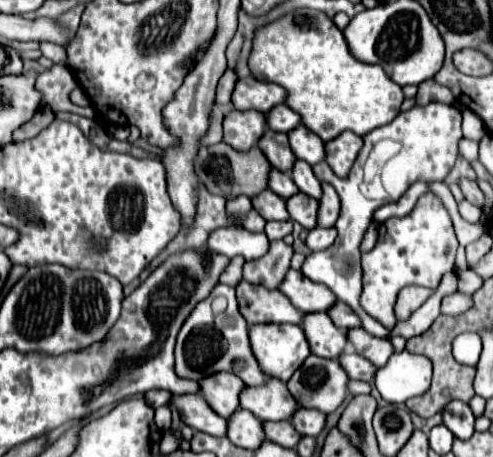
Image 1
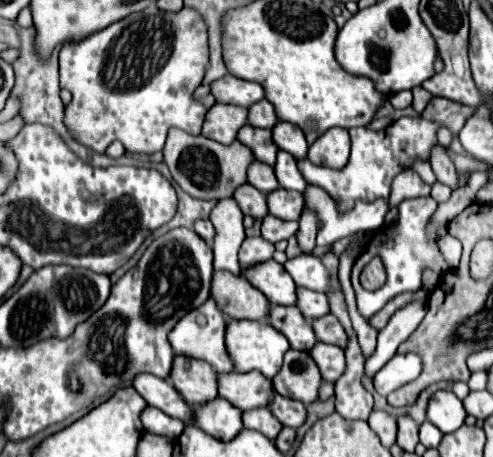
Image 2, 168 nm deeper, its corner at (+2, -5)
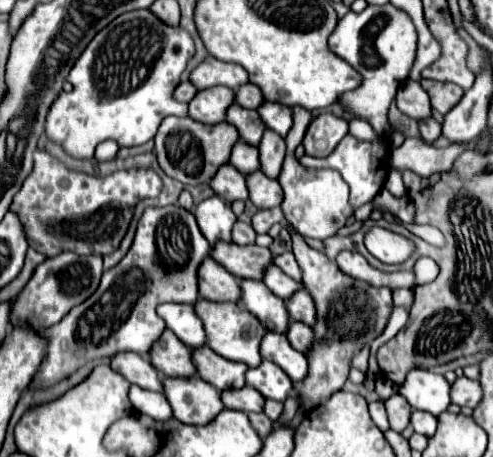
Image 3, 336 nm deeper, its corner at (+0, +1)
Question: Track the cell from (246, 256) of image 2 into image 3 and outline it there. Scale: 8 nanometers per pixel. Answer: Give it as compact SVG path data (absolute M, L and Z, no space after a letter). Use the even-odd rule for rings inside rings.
M237 220L233 224L233 236L231 236L231 240L237 242L237 244L251 244L251 242L255 242L255 230L251 228L251 224L245 224L245 222Z

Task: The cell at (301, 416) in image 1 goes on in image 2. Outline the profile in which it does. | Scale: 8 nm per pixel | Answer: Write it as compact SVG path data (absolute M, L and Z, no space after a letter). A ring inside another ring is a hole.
M275 394L273 402L271 402L271 412L283 426L289 426L293 430L303 426L307 420L307 410L303 404L299 404L297 400L291 400L291 398L283 398L279 394Z

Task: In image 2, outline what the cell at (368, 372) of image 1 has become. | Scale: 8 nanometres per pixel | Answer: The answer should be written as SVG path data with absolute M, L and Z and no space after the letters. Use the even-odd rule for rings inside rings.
M317 342L315 348L309 354L317 362L323 380L337 382L339 376L343 376L343 372L345 372L345 352L339 346Z

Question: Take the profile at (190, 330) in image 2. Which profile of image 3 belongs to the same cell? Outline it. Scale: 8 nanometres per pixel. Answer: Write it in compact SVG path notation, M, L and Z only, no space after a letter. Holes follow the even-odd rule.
M161 304L157 306L157 314L165 320L167 328L175 332L175 336L189 348L197 348L205 344L205 330L193 306L185 304Z

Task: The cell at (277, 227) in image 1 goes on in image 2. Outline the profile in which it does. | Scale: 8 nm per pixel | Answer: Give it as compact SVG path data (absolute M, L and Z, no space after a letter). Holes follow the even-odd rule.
M265 216L261 224L261 236L269 242L279 242L279 240L289 240L297 232L297 222L287 222L279 220L275 216Z

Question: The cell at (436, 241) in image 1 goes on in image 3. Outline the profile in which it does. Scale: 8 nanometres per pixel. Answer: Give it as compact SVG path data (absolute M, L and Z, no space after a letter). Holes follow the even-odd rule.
M343 250L337 254L335 258L337 266L347 272L353 278L359 278L363 282L369 282L373 286L387 286L387 288L409 288L413 284L413 272L381 272L377 268L373 268L367 258L359 252L351 252L351 250Z

